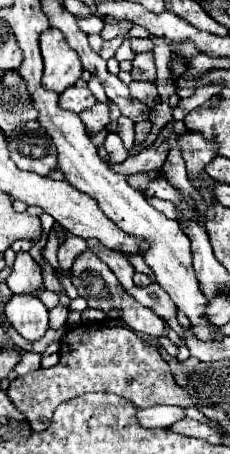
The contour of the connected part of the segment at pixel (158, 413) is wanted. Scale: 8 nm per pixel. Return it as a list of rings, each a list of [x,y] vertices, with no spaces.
[[[154,405],[154,407],[136,411],[138,423],[146,429],[150,429],[150,427],[164,427],[166,429],[182,417],[184,417],[182,407],[170,407],[170,405]]]

